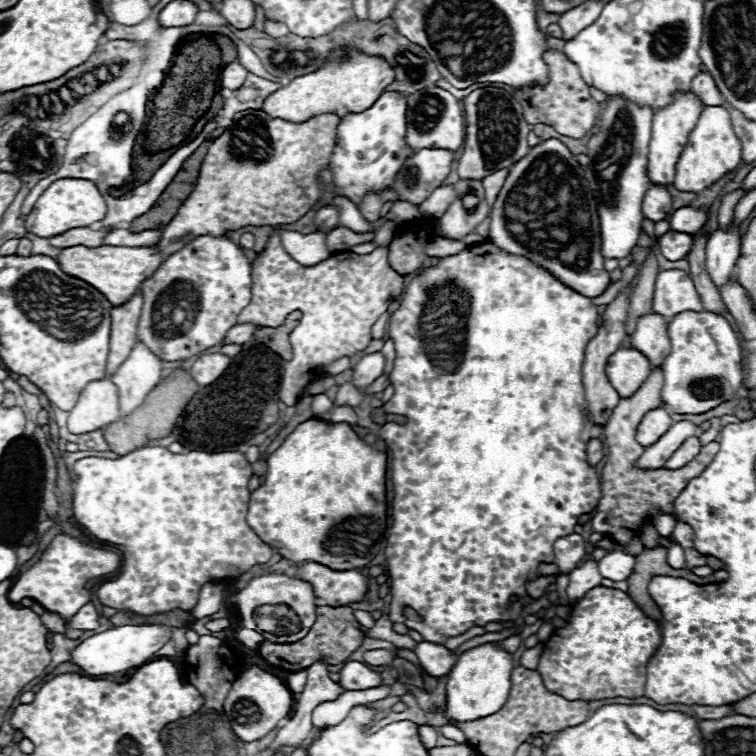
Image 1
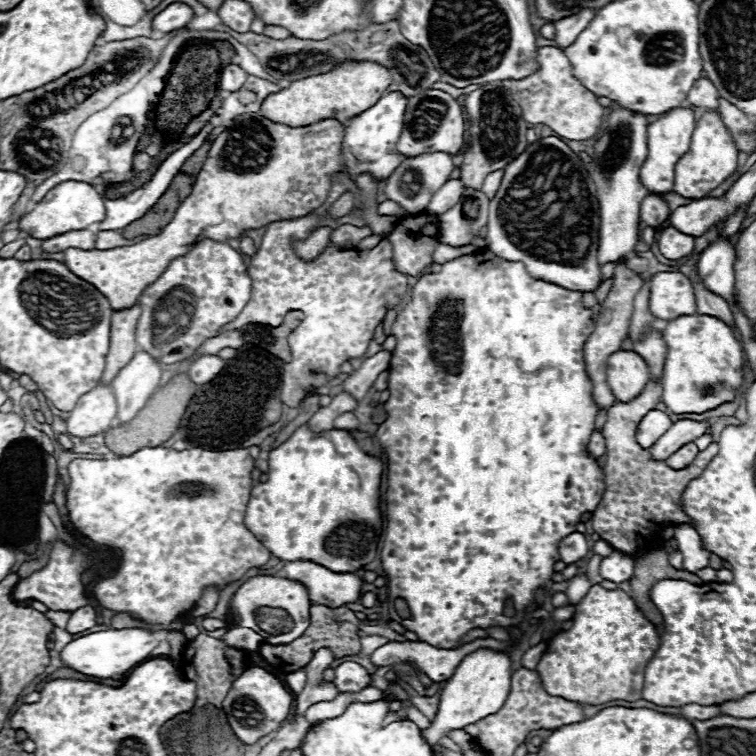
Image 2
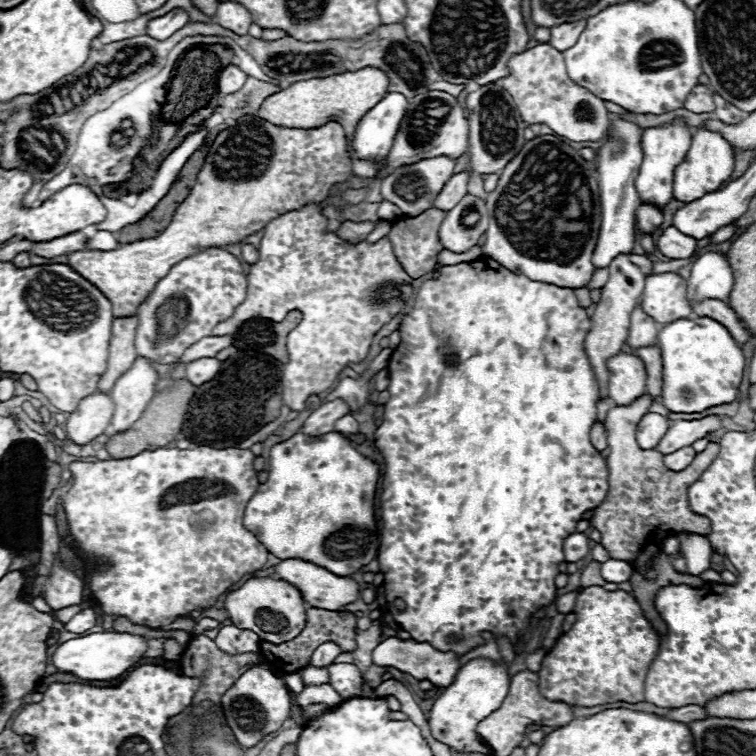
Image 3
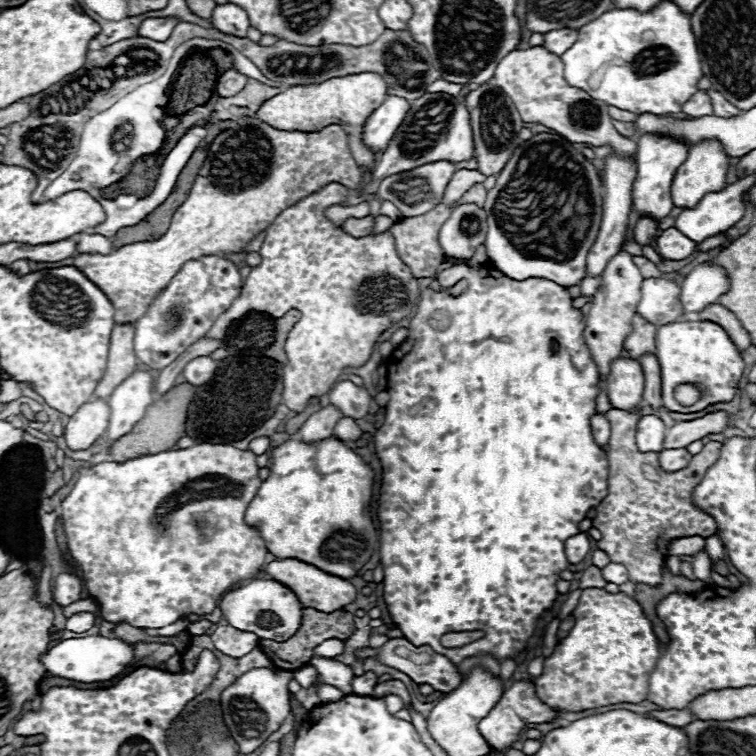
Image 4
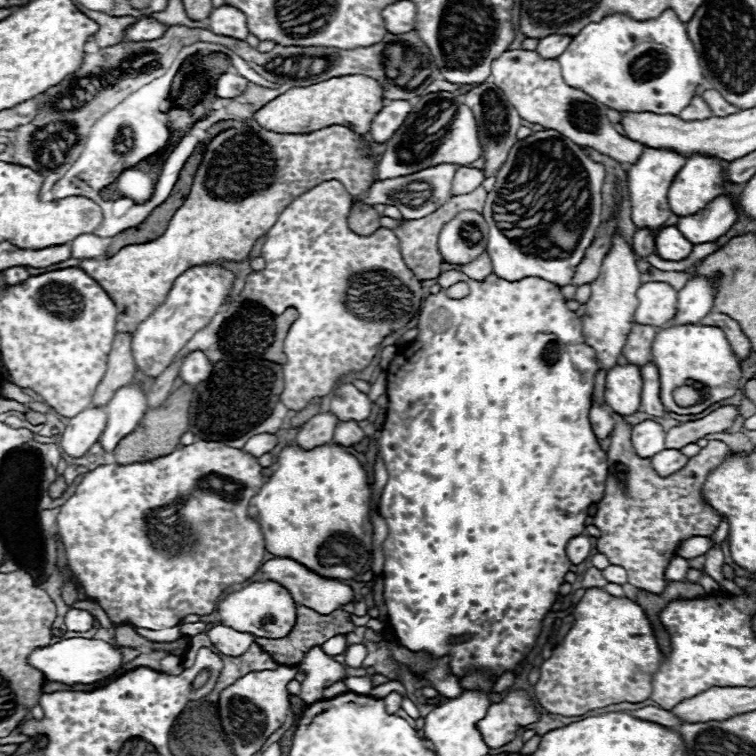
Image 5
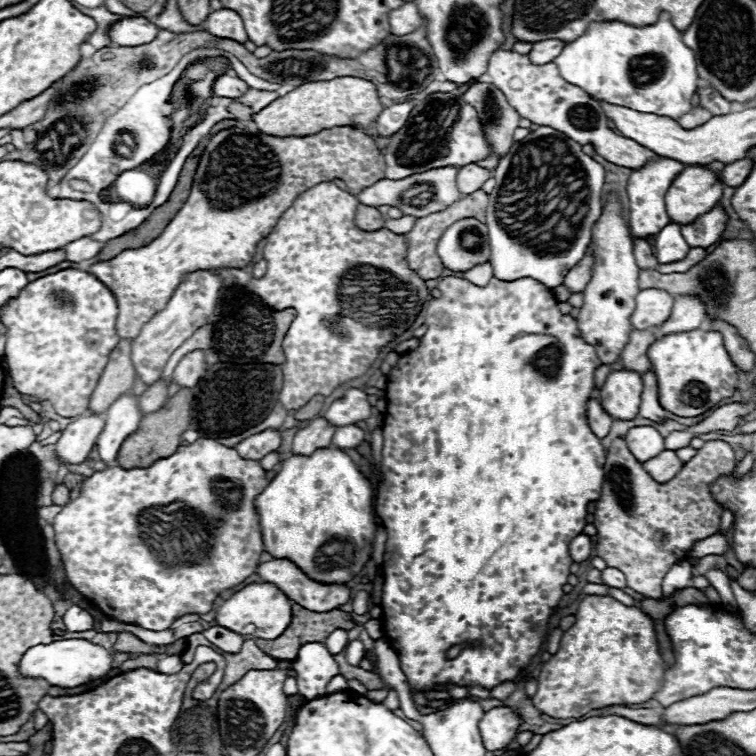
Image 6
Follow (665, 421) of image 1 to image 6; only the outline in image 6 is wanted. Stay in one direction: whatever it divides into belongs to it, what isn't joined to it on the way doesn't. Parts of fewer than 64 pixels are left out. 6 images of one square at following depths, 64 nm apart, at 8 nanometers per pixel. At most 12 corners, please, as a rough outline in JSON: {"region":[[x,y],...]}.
{"region":[[634,426],[624,434],[636,460],[650,460],[664,450],[654,426]]}

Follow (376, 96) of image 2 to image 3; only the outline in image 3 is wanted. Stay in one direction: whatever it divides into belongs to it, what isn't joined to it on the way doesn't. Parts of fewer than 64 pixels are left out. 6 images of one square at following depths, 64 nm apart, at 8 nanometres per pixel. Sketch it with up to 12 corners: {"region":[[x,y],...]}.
{"region":[[362,68],[296,82],[258,116],[280,128],[330,120],[352,140],[358,120],[388,92]]}

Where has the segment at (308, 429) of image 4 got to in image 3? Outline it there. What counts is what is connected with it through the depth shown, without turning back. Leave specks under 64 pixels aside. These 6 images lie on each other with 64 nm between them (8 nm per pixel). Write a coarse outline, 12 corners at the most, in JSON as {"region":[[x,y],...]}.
{"region":[[342,400],[326,402],[302,426],[306,436],[334,432],[348,414]]}

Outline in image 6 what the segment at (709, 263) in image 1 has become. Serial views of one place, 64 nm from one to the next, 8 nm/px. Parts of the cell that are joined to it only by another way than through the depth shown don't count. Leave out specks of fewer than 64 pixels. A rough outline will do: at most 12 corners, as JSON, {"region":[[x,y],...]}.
{"region":[[678,298],[668,320],[652,332],[690,332],[706,320],[704,302]]}

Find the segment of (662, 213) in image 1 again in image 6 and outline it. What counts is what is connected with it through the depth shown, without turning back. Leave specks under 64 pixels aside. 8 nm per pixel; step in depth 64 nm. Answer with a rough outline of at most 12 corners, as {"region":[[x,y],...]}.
{"region":[[634,240],[640,270],[656,270],[658,260],[648,240]]}

